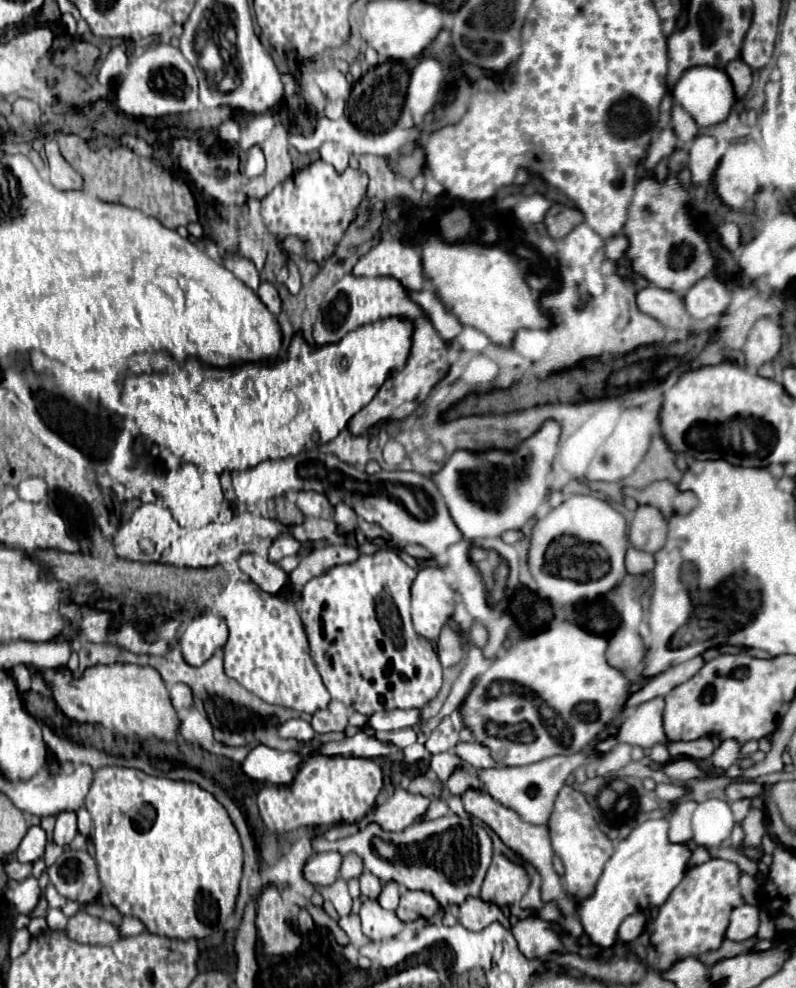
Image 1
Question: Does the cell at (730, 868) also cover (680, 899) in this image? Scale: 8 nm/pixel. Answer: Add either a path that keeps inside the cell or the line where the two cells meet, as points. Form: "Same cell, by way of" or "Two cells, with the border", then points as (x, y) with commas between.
Same cell, by way of (709, 866), (690, 901)

